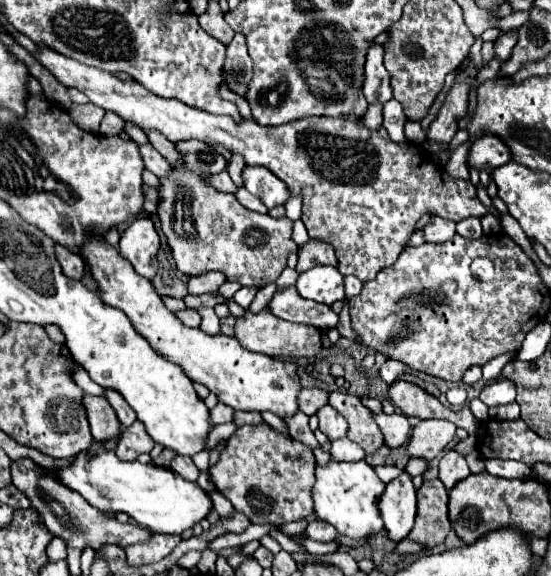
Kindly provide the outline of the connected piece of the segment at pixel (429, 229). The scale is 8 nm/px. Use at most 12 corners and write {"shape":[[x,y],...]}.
{"shape":[[431,217],[423,227],[427,243],[443,243],[455,235],[455,223]]}

